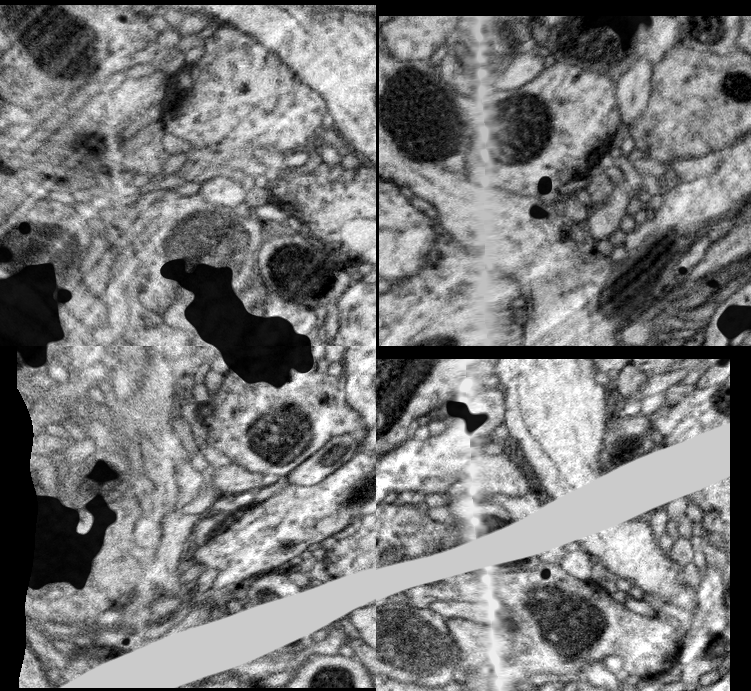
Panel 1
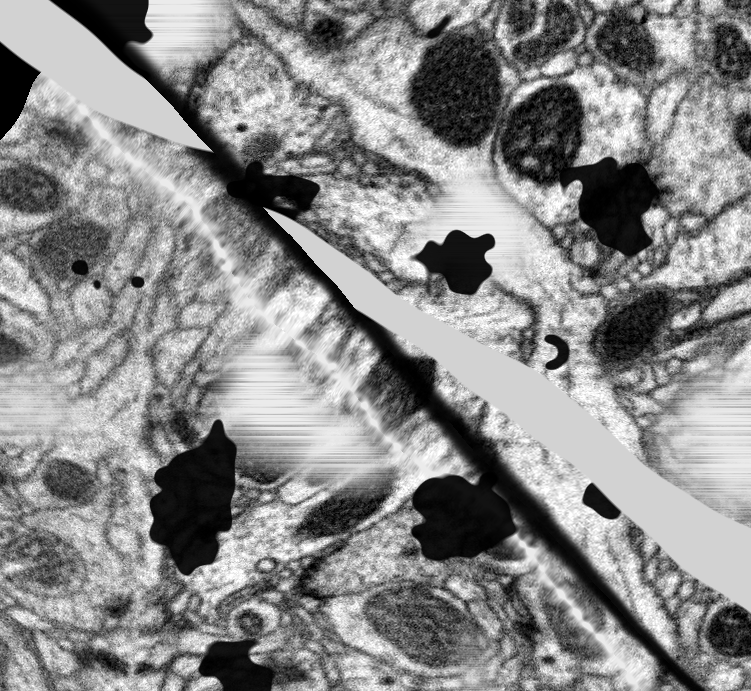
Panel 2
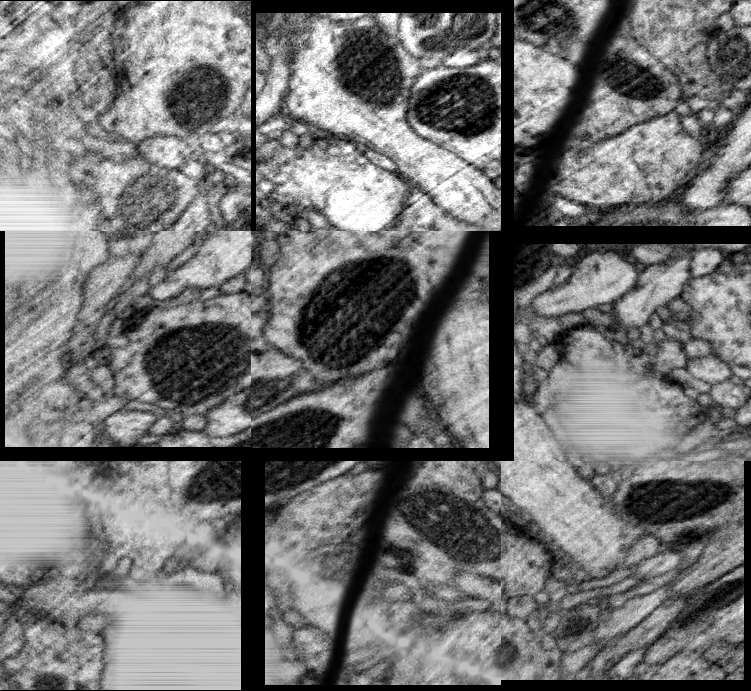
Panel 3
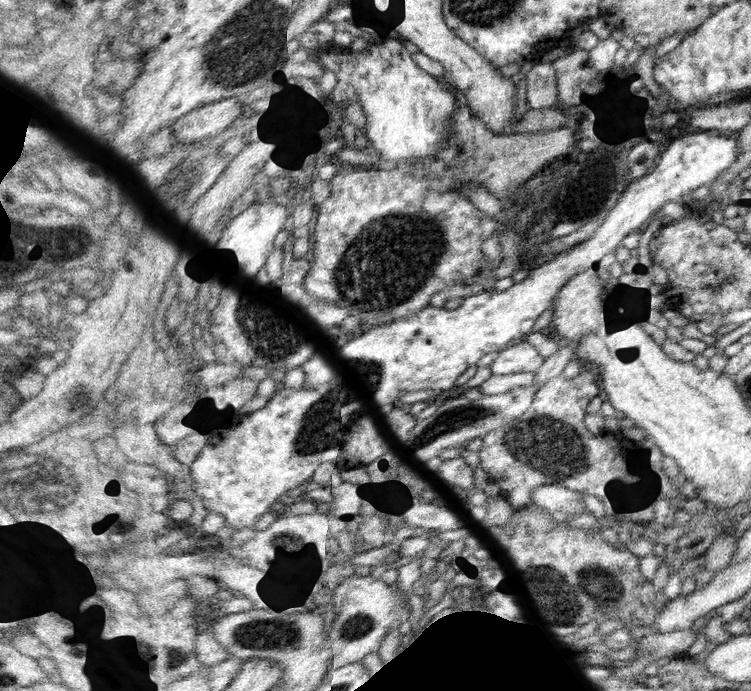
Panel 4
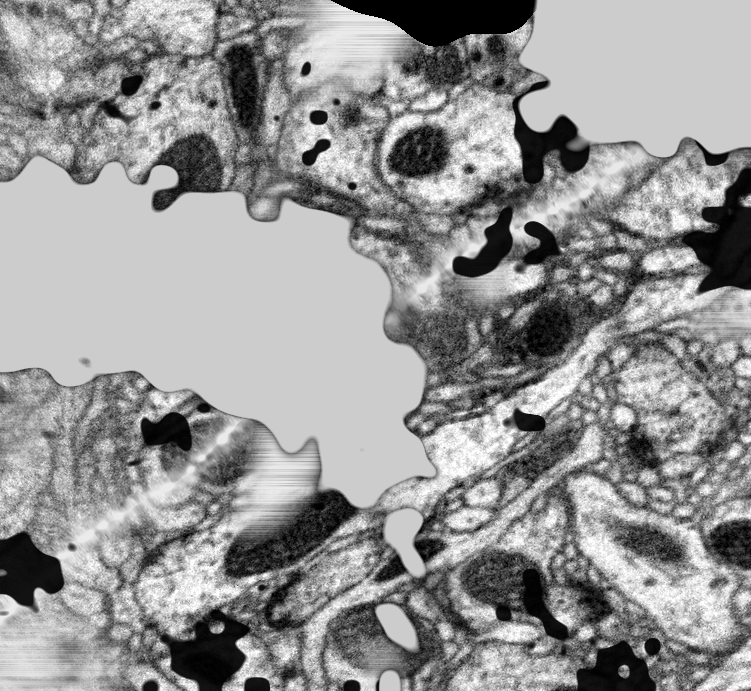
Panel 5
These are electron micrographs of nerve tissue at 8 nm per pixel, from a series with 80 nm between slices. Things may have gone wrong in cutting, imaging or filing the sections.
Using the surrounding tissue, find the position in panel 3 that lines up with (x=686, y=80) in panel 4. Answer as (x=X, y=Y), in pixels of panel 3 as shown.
(x=603, y=180)

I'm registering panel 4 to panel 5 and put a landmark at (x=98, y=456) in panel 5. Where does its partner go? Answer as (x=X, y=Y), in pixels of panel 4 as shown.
(x=179, y=308)

